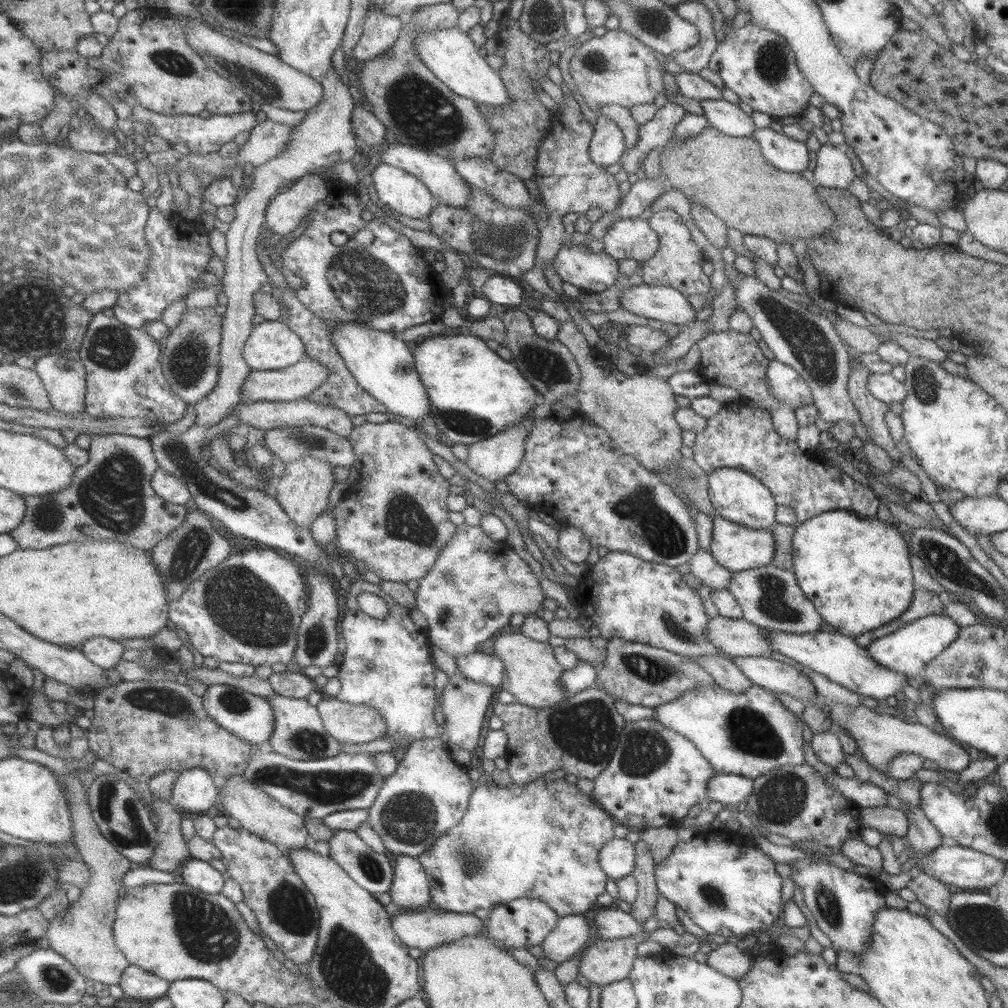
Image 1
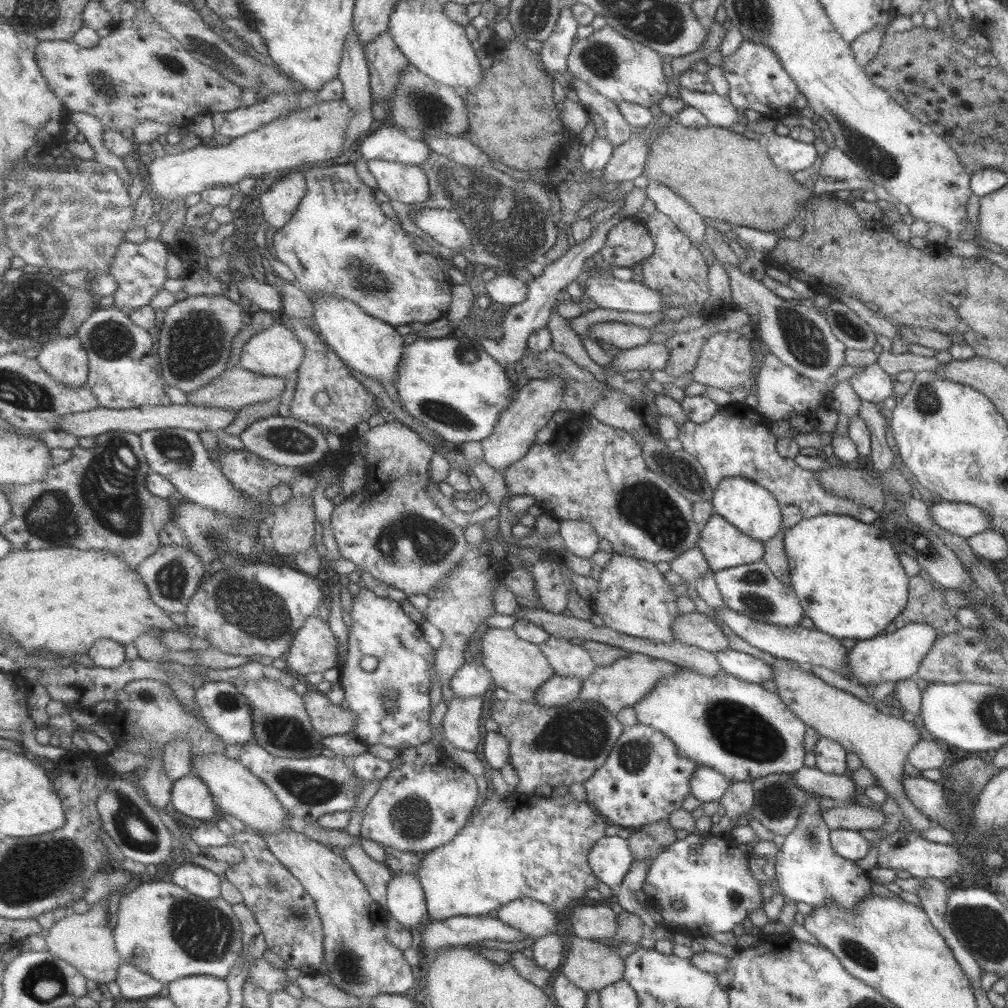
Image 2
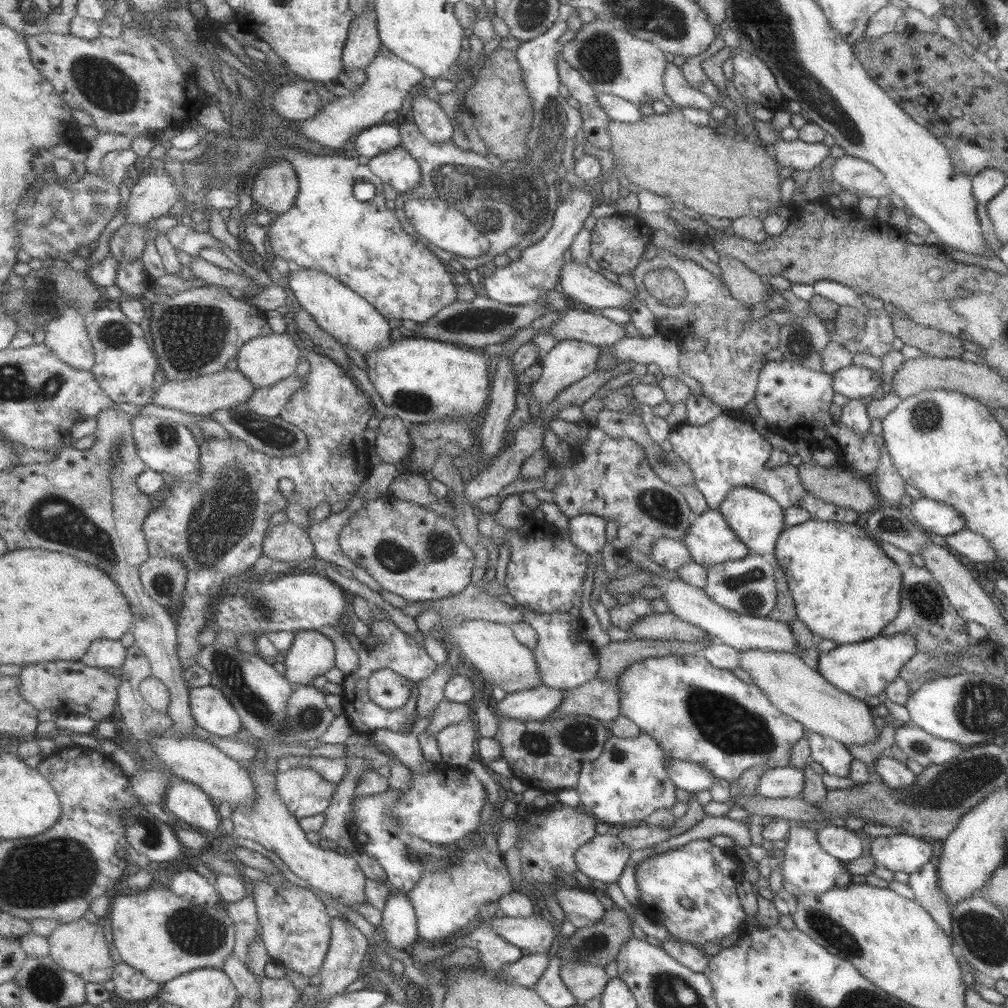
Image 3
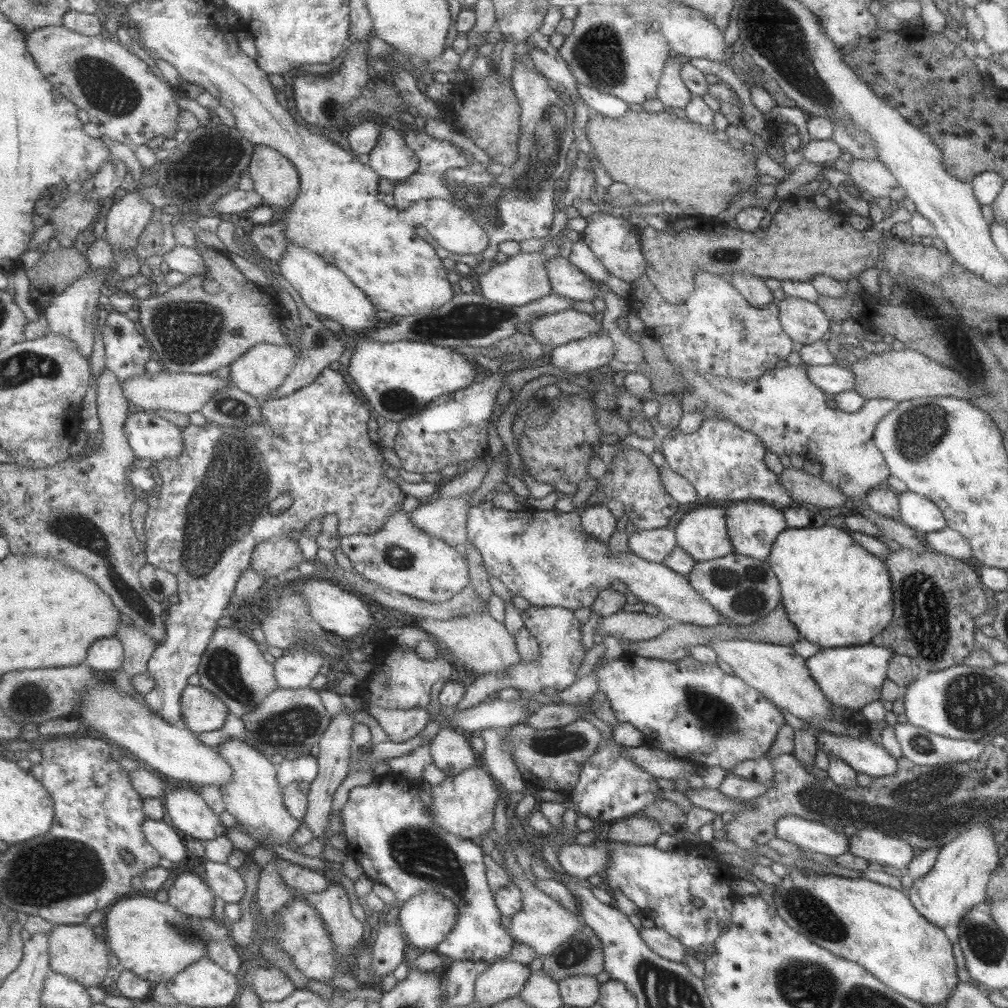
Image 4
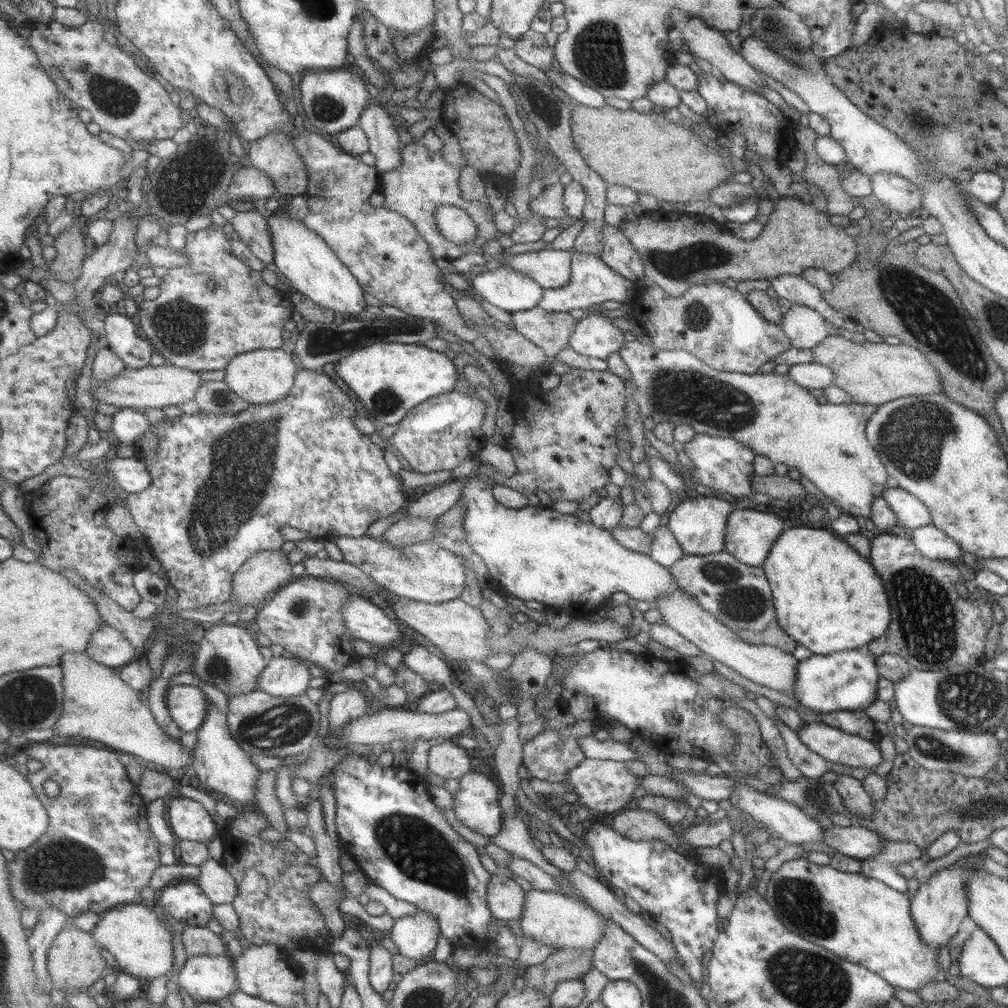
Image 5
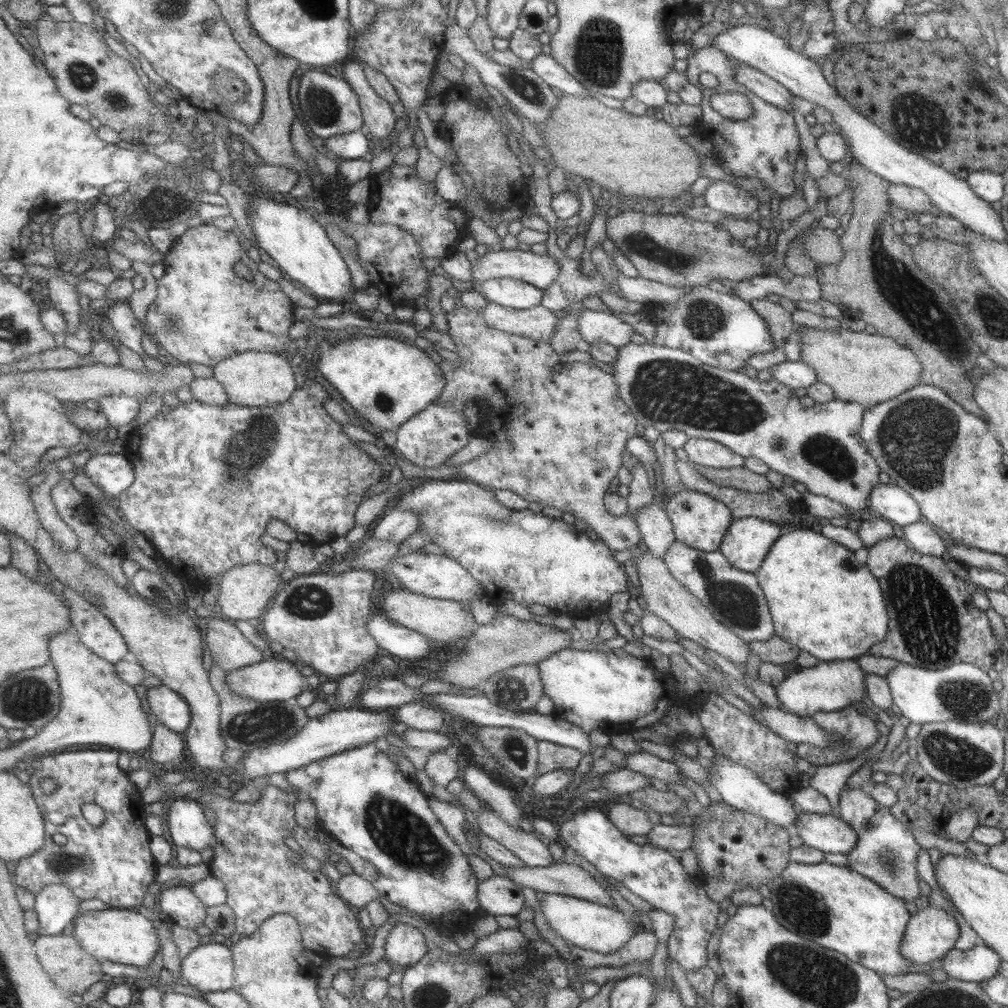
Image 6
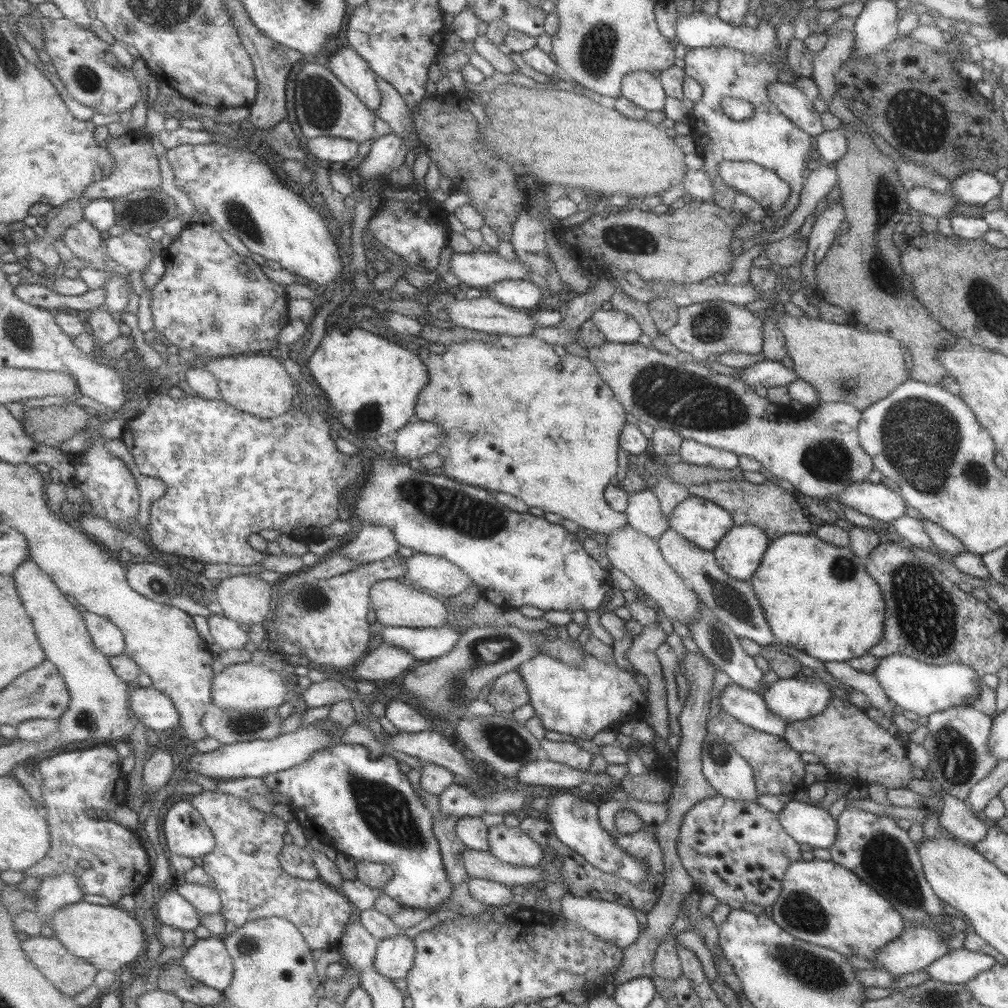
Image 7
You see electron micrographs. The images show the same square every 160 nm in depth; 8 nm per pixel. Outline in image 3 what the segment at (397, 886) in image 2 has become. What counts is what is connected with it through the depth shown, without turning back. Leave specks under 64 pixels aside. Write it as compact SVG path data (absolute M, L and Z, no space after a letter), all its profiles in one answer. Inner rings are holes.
M394 891L381 912L381 925L393 948L406 951L419 940L419 918L407 892Z

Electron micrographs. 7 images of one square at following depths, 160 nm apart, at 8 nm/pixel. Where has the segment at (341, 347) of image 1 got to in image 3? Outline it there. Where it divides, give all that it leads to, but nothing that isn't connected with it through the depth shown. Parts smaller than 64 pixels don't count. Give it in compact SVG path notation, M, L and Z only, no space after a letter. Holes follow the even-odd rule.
M293 267L286 279L287 286L296 296L300 306L311 313L330 335L361 352L363 356L393 342L391 334L393 326L396 326L395 322L383 316L371 302L354 292L336 276L317 269Z

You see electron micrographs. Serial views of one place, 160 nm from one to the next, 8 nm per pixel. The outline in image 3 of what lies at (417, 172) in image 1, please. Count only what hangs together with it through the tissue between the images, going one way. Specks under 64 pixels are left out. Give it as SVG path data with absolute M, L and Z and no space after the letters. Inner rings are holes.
M381 122L375 126L366 128L363 132L358 134L355 141L355 149L358 154L369 159L380 156L383 152L391 152L391 150L399 145L402 146L400 127L398 124L391 122Z

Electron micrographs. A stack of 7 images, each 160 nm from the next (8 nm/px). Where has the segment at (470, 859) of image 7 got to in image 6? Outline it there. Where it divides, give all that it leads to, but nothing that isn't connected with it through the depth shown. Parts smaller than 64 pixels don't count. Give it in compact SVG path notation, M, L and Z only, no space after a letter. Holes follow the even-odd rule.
M568 861L564 863L553 863L546 867L531 867L525 865L524 867L507 867L506 876L509 877L513 882L534 889L535 891L543 891L549 894L567 895L574 896L586 901L599 903L608 906L612 909L617 909L613 905L609 893L605 891L605 887L589 875L589 872L581 869L581 866L576 861Z

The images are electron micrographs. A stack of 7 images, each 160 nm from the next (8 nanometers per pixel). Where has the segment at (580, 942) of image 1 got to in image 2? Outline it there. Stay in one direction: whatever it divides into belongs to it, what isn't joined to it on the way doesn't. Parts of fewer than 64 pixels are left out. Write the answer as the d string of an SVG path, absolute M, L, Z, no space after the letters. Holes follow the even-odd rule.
M556 933L538 938L533 943L533 959L537 966L551 971L561 966L565 957L565 949L568 948L568 938Z

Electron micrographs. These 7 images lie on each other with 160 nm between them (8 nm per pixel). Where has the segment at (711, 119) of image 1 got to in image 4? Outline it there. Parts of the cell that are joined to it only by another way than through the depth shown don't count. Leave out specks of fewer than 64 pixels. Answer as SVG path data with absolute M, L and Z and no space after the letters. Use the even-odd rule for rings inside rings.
M669 58L666 61L658 80L656 97L662 102L663 106L683 110L689 102L689 97L693 94L685 88L679 78L680 66L681 63L676 58Z

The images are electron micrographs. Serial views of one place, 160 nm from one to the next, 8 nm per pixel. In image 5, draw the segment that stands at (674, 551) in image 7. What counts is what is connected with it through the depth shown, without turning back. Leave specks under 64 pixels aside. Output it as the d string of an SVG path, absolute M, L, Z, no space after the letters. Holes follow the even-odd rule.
M724 550L708 555L683 553L667 569L680 590L689 593L701 608L733 632L761 632L775 618L770 586L763 569L747 566Z

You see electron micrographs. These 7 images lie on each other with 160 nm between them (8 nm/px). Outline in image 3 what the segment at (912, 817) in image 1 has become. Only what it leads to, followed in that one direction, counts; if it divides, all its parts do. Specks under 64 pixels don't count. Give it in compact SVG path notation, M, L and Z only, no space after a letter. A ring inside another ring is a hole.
M744 649L739 651L739 668L749 675L753 685L762 691L778 712L800 723L805 729L831 737L843 746L866 745L878 736L871 708L833 687L815 670L806 666L796 654Z

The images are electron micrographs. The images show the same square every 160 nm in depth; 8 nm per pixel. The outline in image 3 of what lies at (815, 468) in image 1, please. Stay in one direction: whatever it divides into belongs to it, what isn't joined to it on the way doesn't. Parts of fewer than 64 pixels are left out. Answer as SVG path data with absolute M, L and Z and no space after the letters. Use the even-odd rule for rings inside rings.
M741 411L722 412L701 426L691 426L683 422L672 428L668 435L666 440L669 441L671 450L681 460L688 462L694 486L711 509L717 508L732 488L745 486L770 496L782 509L802 508L813 520L853 523L857 518L857 511L823 502L806 492L799 482L796 466L787 462L783 466L769 467L767 459L773 445L763 439L757 422Z

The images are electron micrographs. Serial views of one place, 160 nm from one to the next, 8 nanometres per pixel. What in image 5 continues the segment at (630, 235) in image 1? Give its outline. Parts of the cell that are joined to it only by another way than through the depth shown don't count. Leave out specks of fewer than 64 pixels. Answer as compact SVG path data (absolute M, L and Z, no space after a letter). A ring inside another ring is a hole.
M603 222L601 229L603 248L600 259L611 269L630 281L636 281L644 276L644 265L640 254L629 244L621 230L608 226Z

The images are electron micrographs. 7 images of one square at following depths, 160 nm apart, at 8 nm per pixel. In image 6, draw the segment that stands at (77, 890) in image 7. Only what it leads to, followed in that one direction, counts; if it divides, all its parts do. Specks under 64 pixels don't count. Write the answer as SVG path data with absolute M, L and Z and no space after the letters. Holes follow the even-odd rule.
M68 884L44 886L35 894L41 931L37 935L59 935L80 914L82 900Z

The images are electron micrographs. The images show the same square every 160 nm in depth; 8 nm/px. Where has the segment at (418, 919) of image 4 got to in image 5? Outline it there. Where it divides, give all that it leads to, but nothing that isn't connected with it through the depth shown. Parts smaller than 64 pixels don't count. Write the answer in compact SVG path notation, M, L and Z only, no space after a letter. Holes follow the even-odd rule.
M422 909L415 916L396 921L390 932L398 952L413 960L423 960L433 954L441 933L439 921Z

